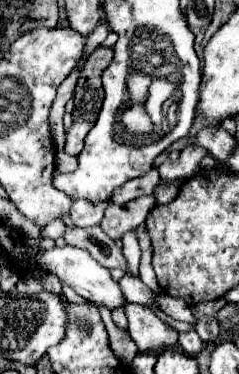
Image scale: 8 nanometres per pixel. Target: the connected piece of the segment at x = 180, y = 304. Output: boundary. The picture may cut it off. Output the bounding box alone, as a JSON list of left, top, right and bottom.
[153,293,195,325]

